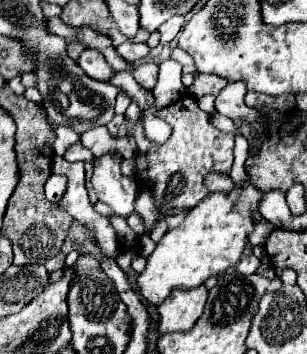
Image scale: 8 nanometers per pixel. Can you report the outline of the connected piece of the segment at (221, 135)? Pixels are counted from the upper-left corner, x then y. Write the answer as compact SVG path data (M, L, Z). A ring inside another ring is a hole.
M190 94L182 96L180 100L162 108L156 114L172 126L172 138L168 140L168 144L162 146L146 144L142 130L140 128L134 130L138 152L142 154L136 156L136 178L150 186L154 204L158 208L184 208L184 210L194 208L208 194L208 190L202 184L204 176L208 172L224 172L224 174L230 172L234 162L232 156L234 136L214 128L210 122L210 114L200 110L196 98Z

